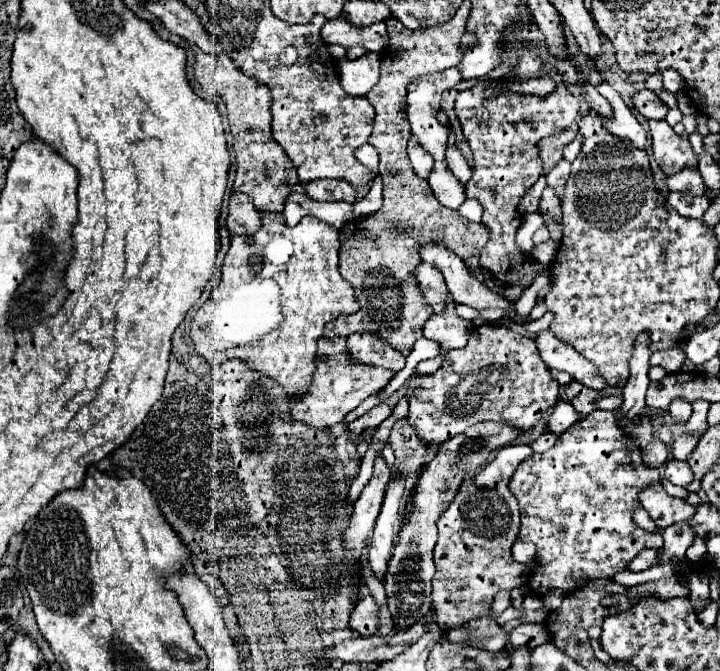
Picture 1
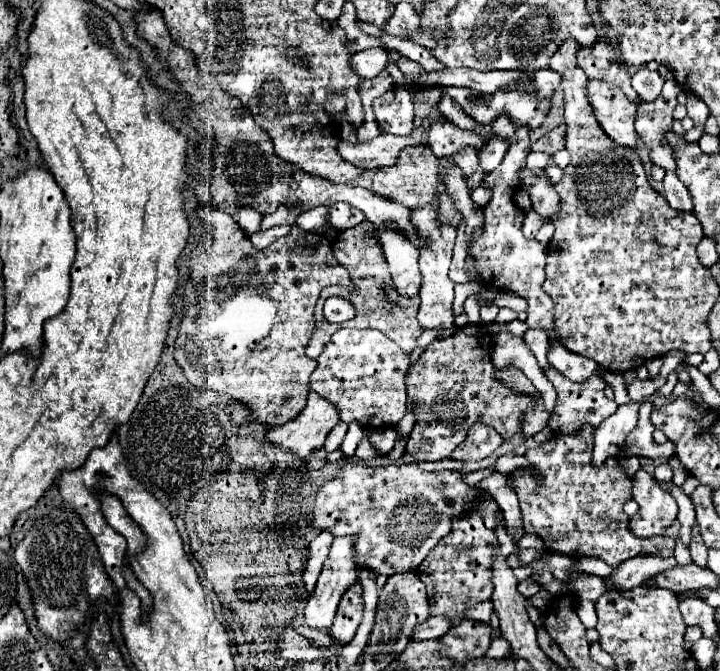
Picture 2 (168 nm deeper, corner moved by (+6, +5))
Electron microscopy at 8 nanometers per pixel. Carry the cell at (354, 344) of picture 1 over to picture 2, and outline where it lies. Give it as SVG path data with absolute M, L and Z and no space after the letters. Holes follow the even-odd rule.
M339 329L333 333L331 341L325 345L323 353L317 357L317 369L309 377L311 391L325 397L339 411L343 423L357 421L363 429L381 429L393 427L405 415L405 399L407 385L405 377L411 369L411 357L403 349L399 349L391 339L387 339L381 331L375 329Z

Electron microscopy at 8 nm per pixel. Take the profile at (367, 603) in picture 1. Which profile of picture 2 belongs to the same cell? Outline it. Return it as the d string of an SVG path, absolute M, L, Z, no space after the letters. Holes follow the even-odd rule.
M353 583L345 595L341 597L335 621L329 629L331 637L339 643L339 645L347 645L357 631L357 625L361 623L363 617L363 589L361 583Z

